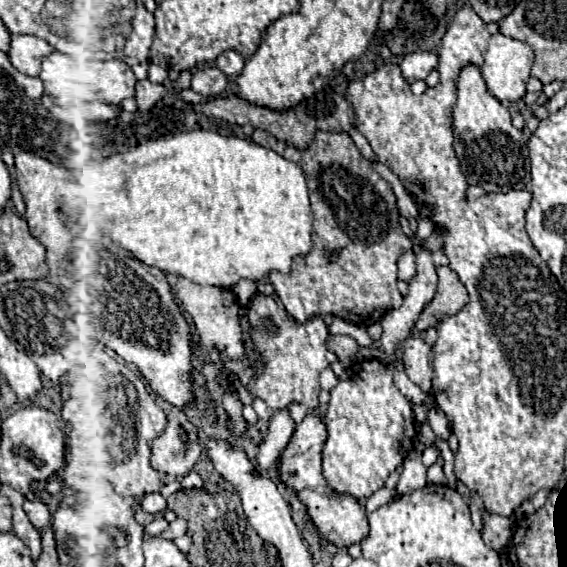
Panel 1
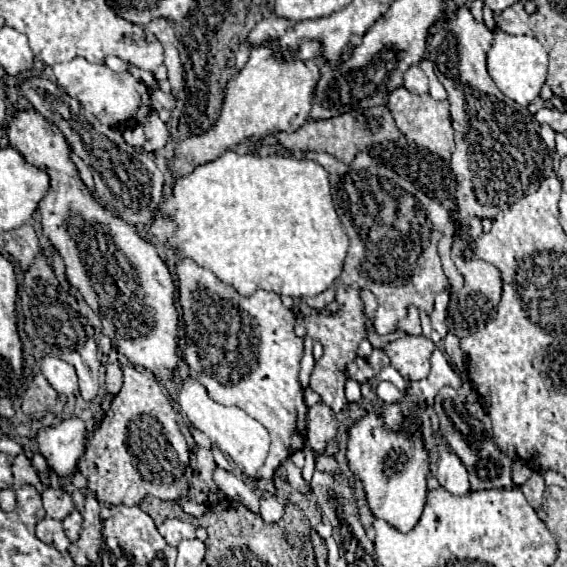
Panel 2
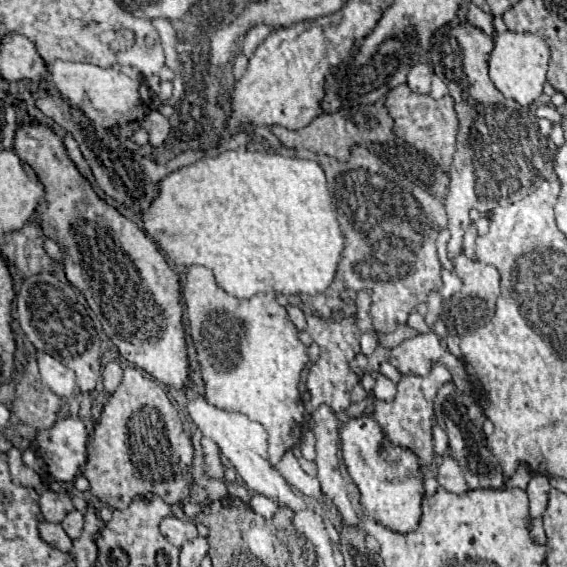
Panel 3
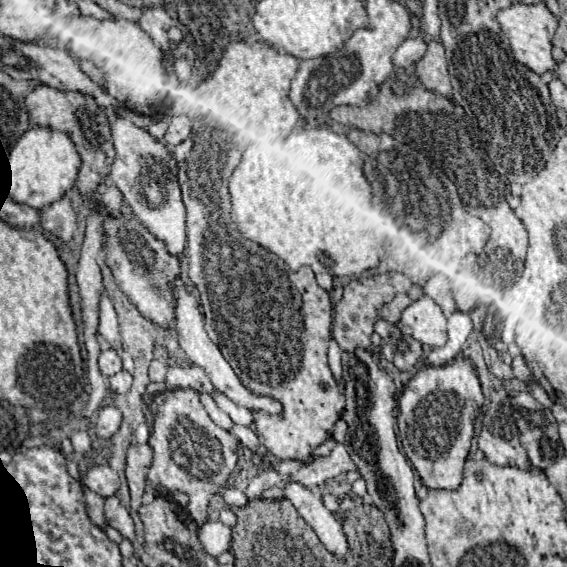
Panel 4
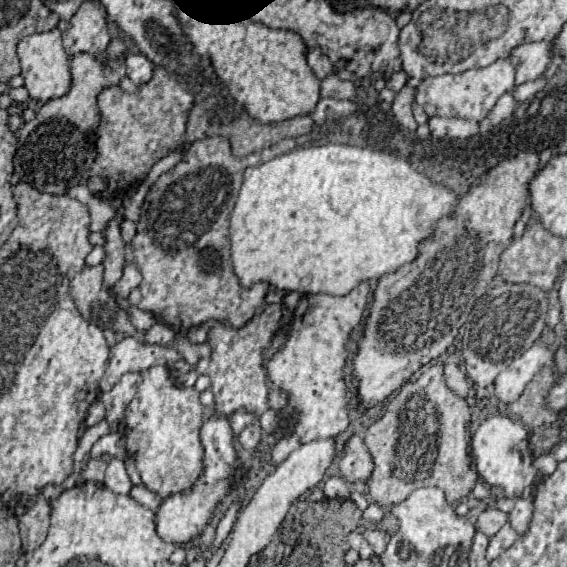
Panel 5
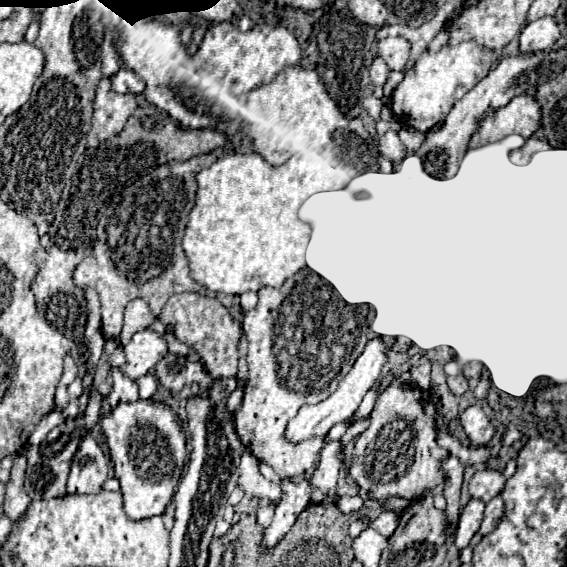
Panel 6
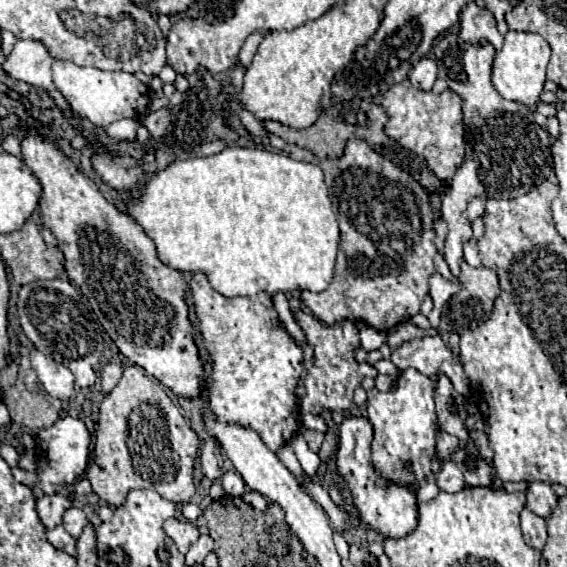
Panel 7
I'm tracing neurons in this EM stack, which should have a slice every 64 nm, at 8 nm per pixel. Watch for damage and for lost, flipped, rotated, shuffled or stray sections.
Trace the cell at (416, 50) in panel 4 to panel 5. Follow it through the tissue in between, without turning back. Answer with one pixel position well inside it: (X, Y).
(140, 71)

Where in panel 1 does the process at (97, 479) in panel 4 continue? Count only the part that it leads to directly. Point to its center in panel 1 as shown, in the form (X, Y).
(2, 508)

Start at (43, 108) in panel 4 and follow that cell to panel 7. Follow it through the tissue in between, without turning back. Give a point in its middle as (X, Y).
(141, 302)

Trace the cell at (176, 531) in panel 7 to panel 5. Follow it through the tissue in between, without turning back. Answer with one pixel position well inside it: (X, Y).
(378, 540)

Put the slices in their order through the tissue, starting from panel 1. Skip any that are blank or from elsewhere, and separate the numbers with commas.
1, 5, 7, 3, 2, 6, 4

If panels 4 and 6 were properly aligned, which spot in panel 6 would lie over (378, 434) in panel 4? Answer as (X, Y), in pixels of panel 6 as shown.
(205, 456)

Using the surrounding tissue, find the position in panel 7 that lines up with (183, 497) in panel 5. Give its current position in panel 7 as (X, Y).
(383, 497)

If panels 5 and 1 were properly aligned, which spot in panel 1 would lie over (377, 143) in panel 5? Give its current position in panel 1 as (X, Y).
(169, 131)

